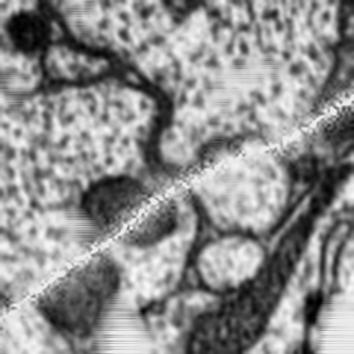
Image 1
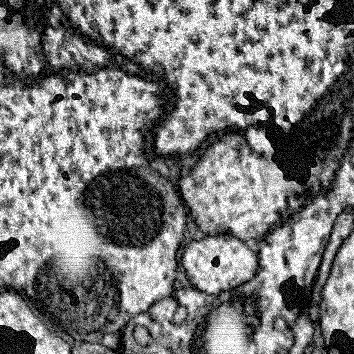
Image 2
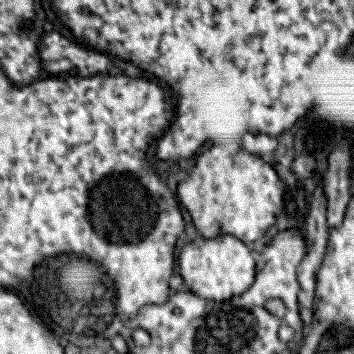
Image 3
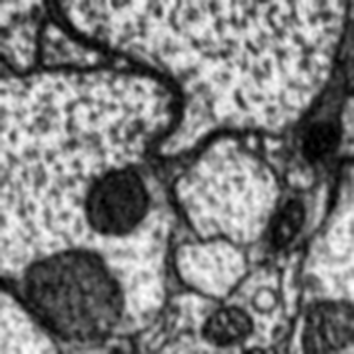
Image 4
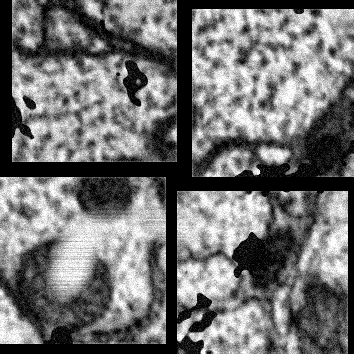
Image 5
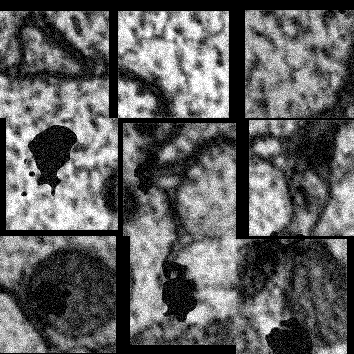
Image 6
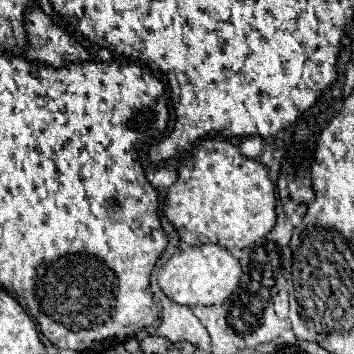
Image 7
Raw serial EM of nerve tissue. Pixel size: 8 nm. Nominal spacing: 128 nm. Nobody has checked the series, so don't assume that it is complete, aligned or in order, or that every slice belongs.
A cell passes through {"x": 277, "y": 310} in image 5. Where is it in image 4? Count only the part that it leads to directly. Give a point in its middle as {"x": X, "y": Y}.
{"x": 290, "y": 289}

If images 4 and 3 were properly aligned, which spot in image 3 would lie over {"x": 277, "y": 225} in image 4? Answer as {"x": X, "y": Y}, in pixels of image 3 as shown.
{"x": 282, "y": 221}

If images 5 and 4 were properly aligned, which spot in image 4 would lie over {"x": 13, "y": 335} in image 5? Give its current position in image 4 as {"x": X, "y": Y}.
{"x": 21, "y": 341}

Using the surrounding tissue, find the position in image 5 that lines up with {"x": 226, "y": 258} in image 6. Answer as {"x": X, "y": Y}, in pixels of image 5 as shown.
{"x": 208, "y": 281}

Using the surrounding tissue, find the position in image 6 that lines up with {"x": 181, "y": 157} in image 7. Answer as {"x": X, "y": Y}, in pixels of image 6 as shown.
{"x": 186, "y": 161}

